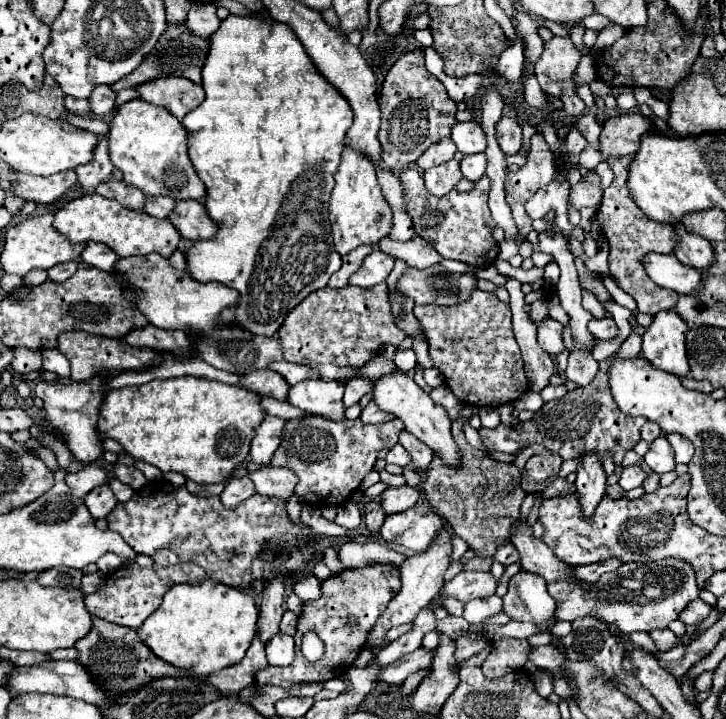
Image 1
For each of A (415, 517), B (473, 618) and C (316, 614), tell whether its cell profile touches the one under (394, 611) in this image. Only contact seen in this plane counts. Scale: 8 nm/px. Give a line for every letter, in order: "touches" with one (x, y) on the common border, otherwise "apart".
A: touches (430, 543)
B: apart
C: touches (386, 607)

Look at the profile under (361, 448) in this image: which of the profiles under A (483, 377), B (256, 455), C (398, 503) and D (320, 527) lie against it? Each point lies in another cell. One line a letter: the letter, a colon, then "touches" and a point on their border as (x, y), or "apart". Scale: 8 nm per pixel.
A: apart
B: touches (279, 442)
C: apart
D: touches (314, 506)

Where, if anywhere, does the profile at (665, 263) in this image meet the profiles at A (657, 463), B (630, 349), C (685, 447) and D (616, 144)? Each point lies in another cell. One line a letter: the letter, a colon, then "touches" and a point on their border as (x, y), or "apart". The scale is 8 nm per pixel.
A: apart
B: apart
C: apart
D: apart

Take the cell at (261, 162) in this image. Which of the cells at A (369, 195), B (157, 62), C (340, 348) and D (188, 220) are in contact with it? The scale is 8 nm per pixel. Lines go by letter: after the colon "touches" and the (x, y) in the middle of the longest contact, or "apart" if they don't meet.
A: touches (329, 202)
B: touches (205, 60)
C: touches (298, 304)
D: touches (212, 220)

